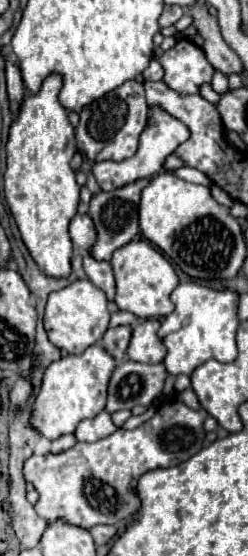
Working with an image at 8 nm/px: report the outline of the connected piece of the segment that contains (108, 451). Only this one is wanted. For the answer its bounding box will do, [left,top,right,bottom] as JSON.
[24,401,208,529]

